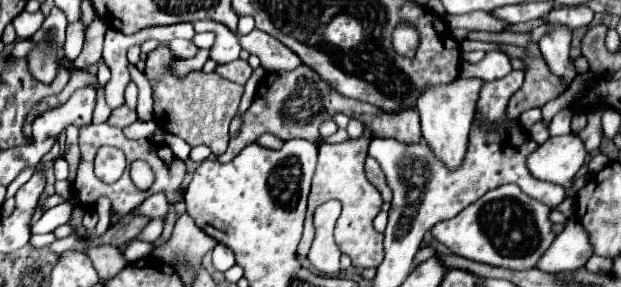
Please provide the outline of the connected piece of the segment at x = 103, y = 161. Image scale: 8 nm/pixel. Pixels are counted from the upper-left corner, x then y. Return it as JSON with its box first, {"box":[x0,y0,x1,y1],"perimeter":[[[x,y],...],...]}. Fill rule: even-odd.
{"box":[94,147,124,183],"perimeter":[[[102,147],[94,159],[96,177],[104,183],[114,183],[124,173],[124,153],[114,147]]]}

